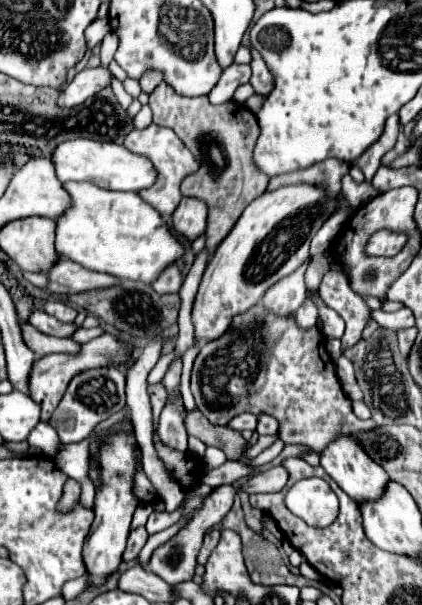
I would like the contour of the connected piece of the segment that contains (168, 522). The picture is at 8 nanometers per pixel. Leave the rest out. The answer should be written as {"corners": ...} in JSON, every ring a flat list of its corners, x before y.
{"corners":[[183,503,178,510,170,512,170,514,166,514,166,512,152,512,150,518,148,518,148,522,146,522,146,530,148,530,150,534,154,534,154,532,160,532,160,530,164,530,164,528,176,524,176,522,180,520,180,514,182,514,182,511]]}

